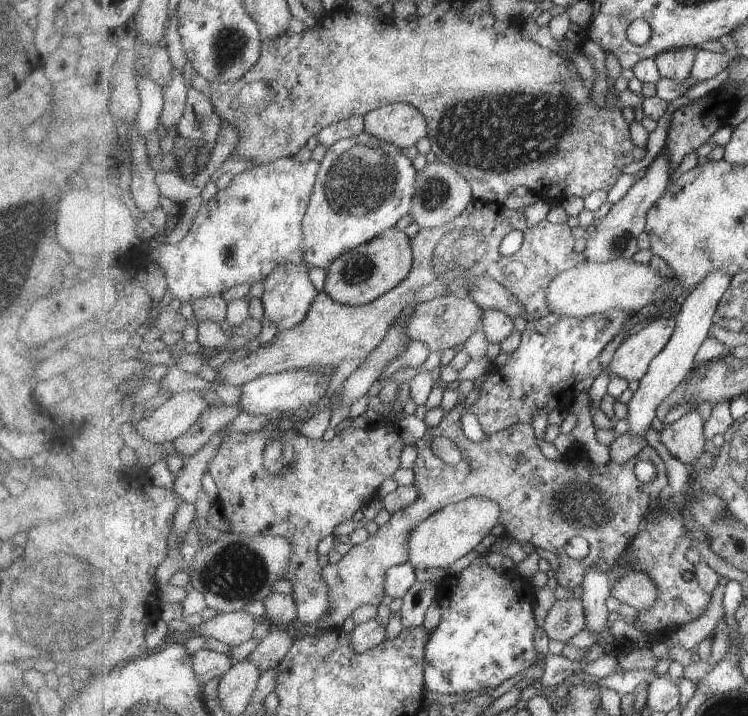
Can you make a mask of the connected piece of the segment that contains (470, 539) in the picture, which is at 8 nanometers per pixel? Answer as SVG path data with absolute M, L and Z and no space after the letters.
M472 497L448 505L421 522L411 532L408 539L410 563L415 566L415 569L440 567L448 571L455 562L475 551L479 544L489 542L491 530L500 524L501 514L497 502L482 497Z

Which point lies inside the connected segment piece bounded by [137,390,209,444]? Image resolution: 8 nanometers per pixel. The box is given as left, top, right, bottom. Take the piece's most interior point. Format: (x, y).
(176, 417)

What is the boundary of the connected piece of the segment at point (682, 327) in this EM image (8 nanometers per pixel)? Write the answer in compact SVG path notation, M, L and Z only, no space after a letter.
M721 268L713 270L697 287L688 295L680 311L673 318L676 323L676 333L665 349L653 358L648 374L640 381L639 388L634 392L628 404L627 426L630 434L644 437L651 428L659 404L681 384L696 366L696 357L702 345L709 339L709 332L713 326L713 318L718 311L720 301L731 285L732 277Z

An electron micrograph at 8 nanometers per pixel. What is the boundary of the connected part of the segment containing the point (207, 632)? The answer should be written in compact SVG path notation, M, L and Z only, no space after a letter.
M241 610L231 613L217 613L215 618L203 621L194 629L194 634L220 641L226 645L239 647L255 634L259 618Z

